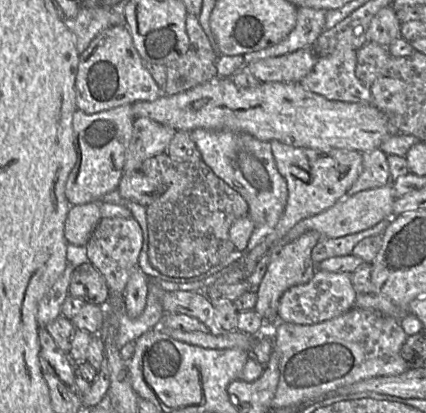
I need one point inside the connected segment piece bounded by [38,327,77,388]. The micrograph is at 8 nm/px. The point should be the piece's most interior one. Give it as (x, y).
(52, 359)

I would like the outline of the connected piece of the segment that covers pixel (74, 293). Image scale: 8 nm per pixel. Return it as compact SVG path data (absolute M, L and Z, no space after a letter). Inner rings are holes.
M90 263L76 267L71 275L69 296L82 299L86 304L105 306L109 291L102 274Z

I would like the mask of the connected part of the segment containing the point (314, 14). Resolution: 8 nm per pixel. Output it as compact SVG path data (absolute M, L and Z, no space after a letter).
M297 7L294 29L279 43L243 55L245 63L274 58L313 45L325 30L326 9Z

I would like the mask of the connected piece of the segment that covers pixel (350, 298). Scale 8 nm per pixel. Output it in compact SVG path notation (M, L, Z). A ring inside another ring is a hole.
M317 268L313 278L284 292L278 306L278 322L312 325L331 320L355 307L358 293L349 273L334 273Z

